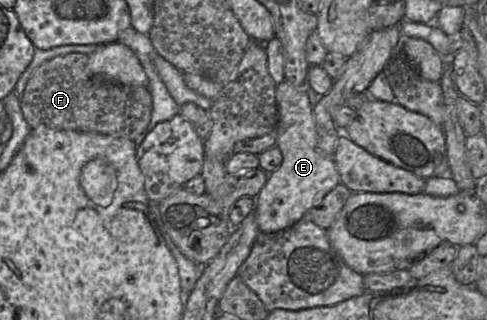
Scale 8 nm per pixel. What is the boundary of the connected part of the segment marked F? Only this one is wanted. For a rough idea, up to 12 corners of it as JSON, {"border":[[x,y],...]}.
{"border":[[70,53],[32,73],[31,129],[134,141],[151,122],[146,87],[96,77]]}

